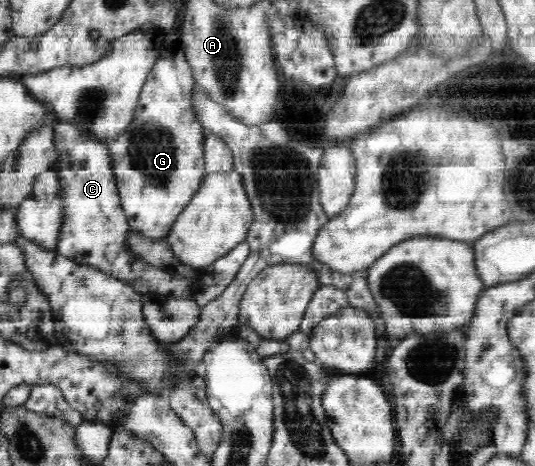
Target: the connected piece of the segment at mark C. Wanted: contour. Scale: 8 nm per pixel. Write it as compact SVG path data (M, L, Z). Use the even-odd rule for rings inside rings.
M67 123L53 126L57 136L58 154L63 163L63 202L65 203L65 224L55 250L75 262L95 266L106 274L130 284L143 295L158 293L164 297L192 298L194 281L183 276L173 276L159 267L151 266L146 259L133 253L127 246L130 236L128 218L124 213L117 179L113 172L111 155L106 142L89 137L74 125Z

